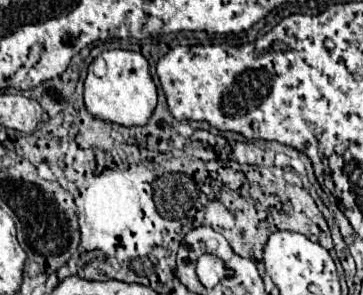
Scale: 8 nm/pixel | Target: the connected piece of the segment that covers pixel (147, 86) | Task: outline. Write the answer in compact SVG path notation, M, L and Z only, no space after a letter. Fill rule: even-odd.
M110 49L102 53L102 59L106 61L106 75L96 77L88 75L84 81L84 103L86 109L110 123L120 123L124 127L132 125L144 125L150 115L154 113L158 91L150 75L150 65L142 53L136 51L124 51L124 49Z

